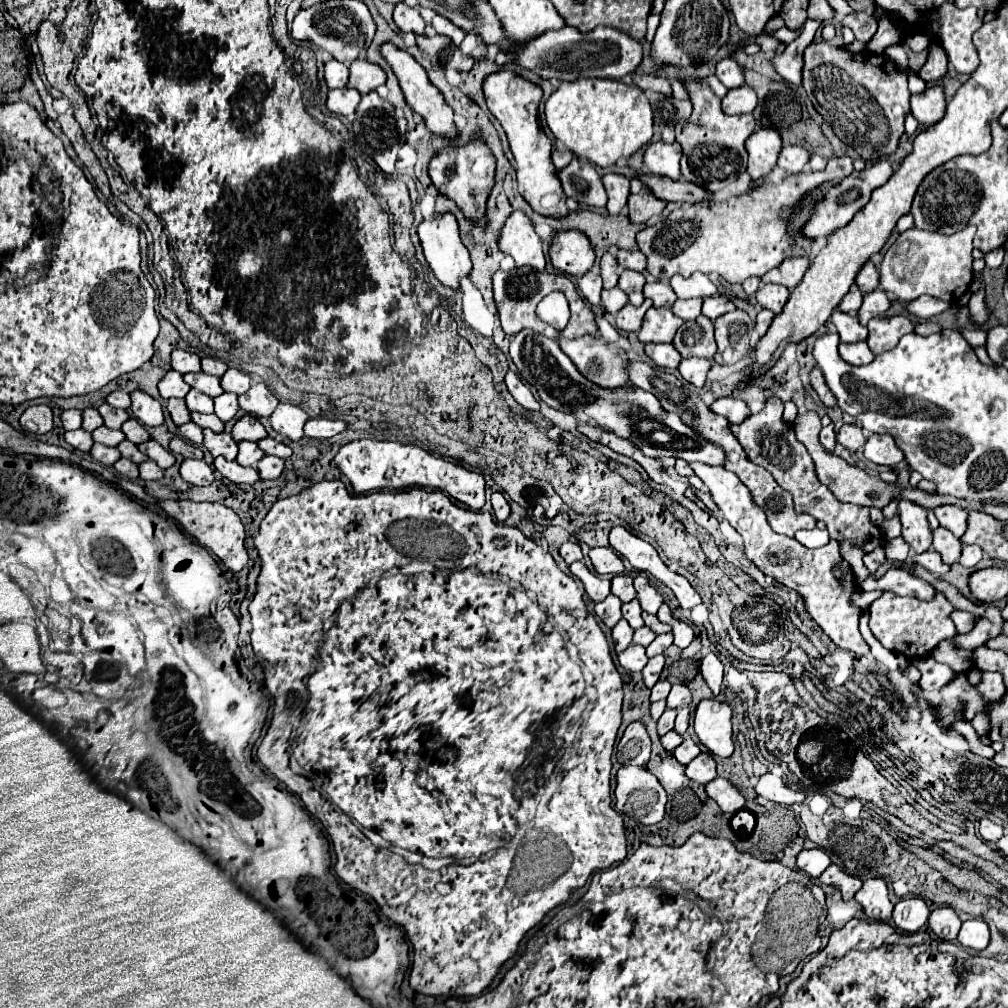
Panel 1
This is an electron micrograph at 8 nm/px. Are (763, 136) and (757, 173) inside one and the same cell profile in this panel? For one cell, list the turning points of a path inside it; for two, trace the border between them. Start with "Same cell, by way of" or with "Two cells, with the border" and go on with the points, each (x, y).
Same cell, by way of (754, 155)

